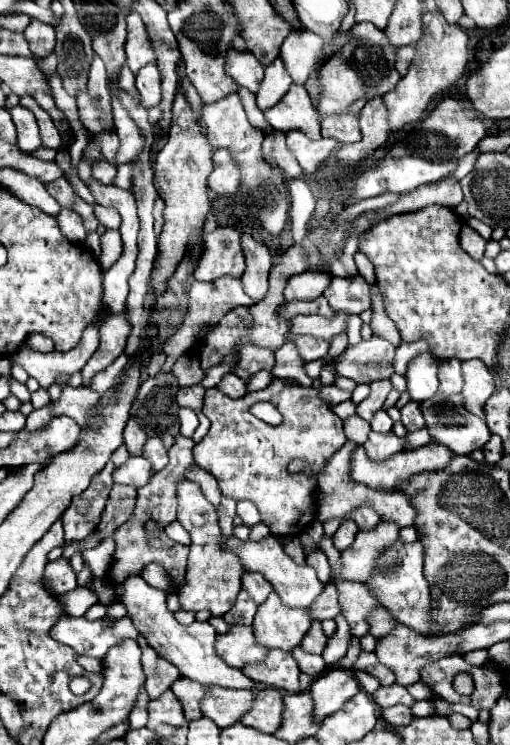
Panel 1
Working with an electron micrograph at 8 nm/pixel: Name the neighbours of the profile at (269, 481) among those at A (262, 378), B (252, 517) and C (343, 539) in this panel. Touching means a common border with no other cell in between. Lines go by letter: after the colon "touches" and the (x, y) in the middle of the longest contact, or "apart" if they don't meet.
A: touches (262, 388)
B: touches (255, 506)
C: apart

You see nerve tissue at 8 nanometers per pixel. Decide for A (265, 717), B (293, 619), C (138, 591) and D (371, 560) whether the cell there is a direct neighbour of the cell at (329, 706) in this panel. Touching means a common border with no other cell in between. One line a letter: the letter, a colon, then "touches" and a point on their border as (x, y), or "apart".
A: apart
B: apart
C: apart
D: apart

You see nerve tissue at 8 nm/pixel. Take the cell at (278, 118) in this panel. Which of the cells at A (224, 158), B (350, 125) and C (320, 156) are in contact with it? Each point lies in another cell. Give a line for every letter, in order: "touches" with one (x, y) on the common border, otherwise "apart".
A: apart
B: touches (320, 127)
C: touches (304, 133)

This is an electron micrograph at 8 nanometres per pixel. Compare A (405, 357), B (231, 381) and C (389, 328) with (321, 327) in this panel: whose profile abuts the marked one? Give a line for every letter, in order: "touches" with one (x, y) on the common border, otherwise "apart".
A: apart
B: apart
C: apart

